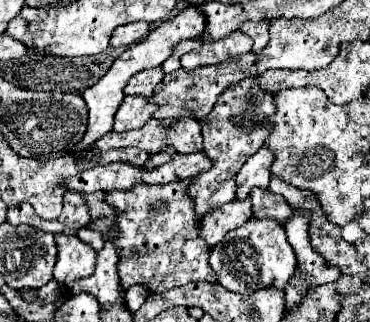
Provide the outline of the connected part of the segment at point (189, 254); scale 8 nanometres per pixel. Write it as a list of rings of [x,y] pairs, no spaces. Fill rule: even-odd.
[[[191,179],[169,185],[133,185],[127,191],[109,191],[105,201],[117,209],[117,255],[119,279],[123,289],[143,285],[149,293],[169,291],[189,281],[215,283],[215,273],[209,265],[209,245],[199,239],[193,199],[189,195]],[[133,251],[139,251],[133,255]]]

